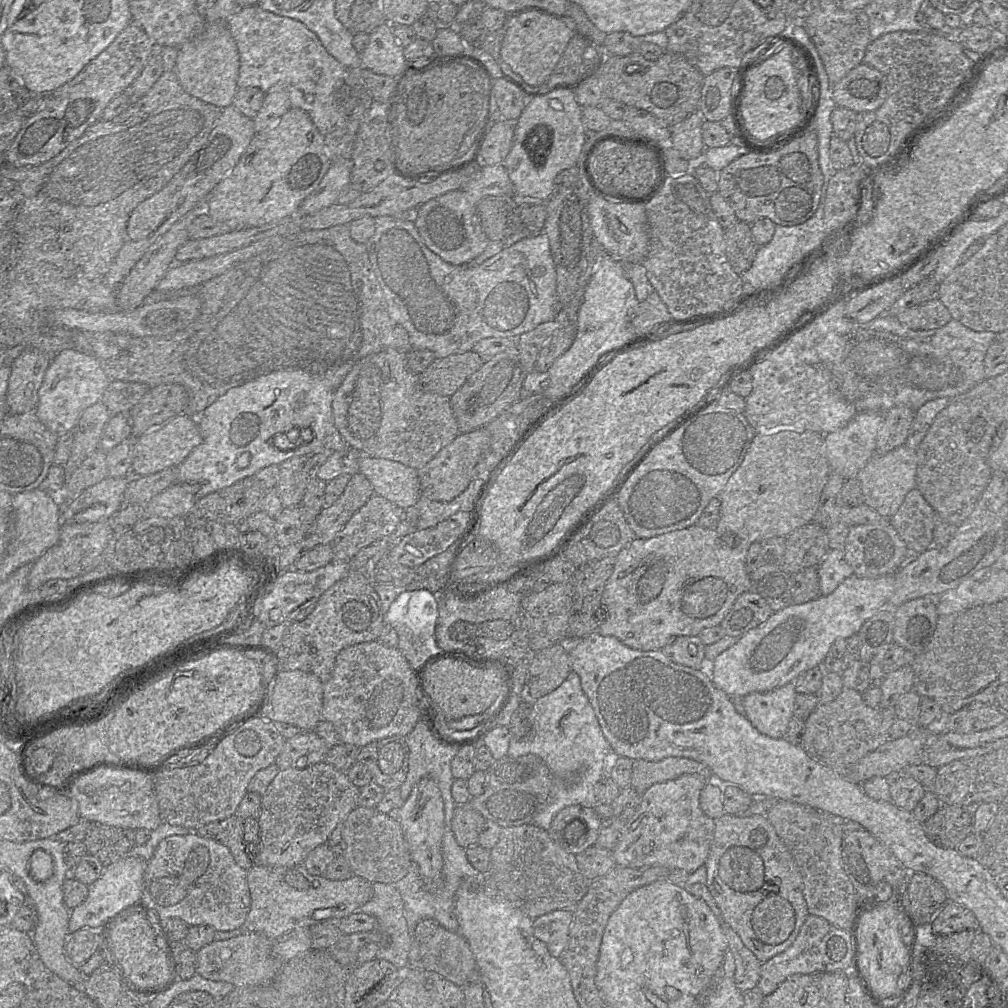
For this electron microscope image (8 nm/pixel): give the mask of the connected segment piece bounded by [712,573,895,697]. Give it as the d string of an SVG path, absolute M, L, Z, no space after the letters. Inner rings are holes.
M853 573L826 596L821 595L803 604L792 604L773 612L764 623L750 629L738 638L734 645L714 659L712 682L728 696L740 697L751 692L766 692L793 683L800 674L816 666L822 666L836 639L847 639L857 634L865 621L879 610L890 608L888 607L888 600L894 590L894 585L895 574L875 578L860 578Z

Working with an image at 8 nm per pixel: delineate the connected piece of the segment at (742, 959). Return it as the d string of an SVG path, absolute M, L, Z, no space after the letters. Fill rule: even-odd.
M721 923L721 928L727 939L730 951L734 957L734 981L737 988L742 993L757 988L760 978L760 961L743 944L740 937L729 925Z

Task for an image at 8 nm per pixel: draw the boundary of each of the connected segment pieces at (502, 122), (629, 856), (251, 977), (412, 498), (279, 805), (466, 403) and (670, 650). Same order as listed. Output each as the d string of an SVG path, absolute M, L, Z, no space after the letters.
M499 117L488 133L486 133L478 158L478 165L502 164L509 154L514 138L514 122Z
M708 770L707 773L705 774L685 774L674 780L669 780L666 782L654 784L648 790L646 790L642 795L642 802L638 806L636 812L629 820L626 821L622 839L620 840L618 845L612 850L613 858L615 860L616 865L629 868L664 866L670 869L684 870L686 872L694 872L699 867L703 866L708 857L715 830L715 821L704 814L704 812L700 807L700 800L699 800L702 789L709 781L709 776L710 775L708 774Z
M250 931L228 940L213 941L196 952L196 973L209 980L225 981L240 987L265 984L276 976L281 963L284 963L273 956L272 943L264 935Z
M360 455L359 473L370 481L374 494L402 509L414 507L422 496L417 470L400 462Z
M324 761L304 769L280 770L270 783L261 799L258 815L260 842L256 865L296 866L304 864L309 853L326 844L333 830L358 806L359 788L342 772Z
M518 346L501 352L474 372L465 383L450 396L450 405L460 433L467 433L486 426L512 404L522 398L522 385L526 372L523 370Z
M678 636L674 643L667 644L661 650L672 662L700 670L701 663L705 658L705 645L699 636Z

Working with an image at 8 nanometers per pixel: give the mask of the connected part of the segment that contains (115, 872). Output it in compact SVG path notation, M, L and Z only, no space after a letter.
M120 856L113 863L105 865L101 877L89 885L86 900L70 911L69 932L74 933L82 928L99 931L107 918L125 905L142 898L146 865L147 861L137 856Z

